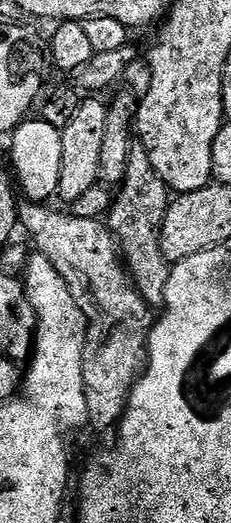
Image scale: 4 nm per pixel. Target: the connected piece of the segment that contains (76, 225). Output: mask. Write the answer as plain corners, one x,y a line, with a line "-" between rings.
27,200
21,201
18,206
18,222
28,233
33,242
35,253
46,256
54,268
58,268
58,276
66,280
70,288
70,296
78,304
78,308
88,320
88,336
90,352
84,356
84,391
88,405
88,421
91,429
108,430
117,425
128,409
128,398
132,395
132,388
143,375
148,361
148,335
154,325
150,307
142,295
132,284
120,247
111,230
103,221
95,218
80,218
77,214
65,212
59,214
56,210
47,210
44,204
37,204

